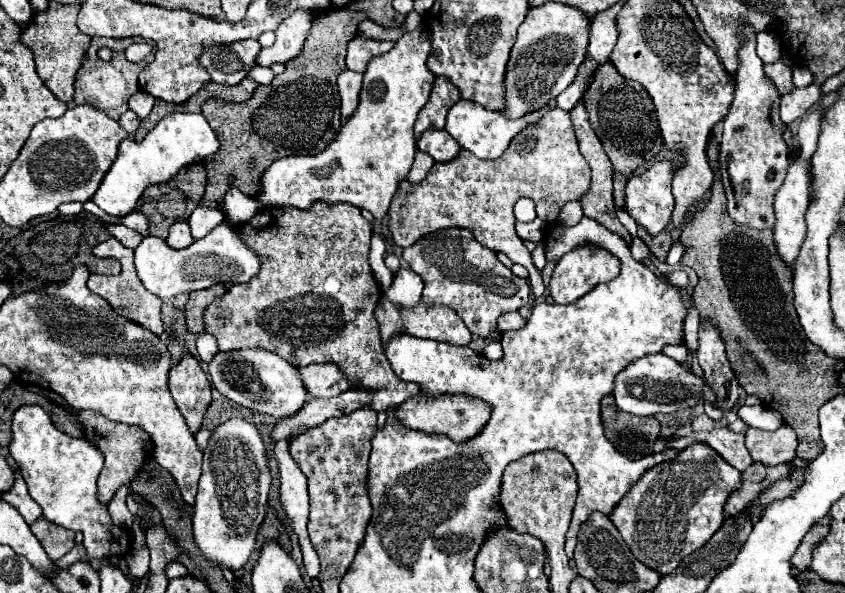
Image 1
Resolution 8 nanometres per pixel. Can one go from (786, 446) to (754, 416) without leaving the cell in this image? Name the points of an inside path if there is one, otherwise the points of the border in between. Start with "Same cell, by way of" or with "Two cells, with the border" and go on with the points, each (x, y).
Two cells, with the border (750, 427), (761, 429), (764, 431), (775, 431), (776, 429), (779, 429), (783, 424)

